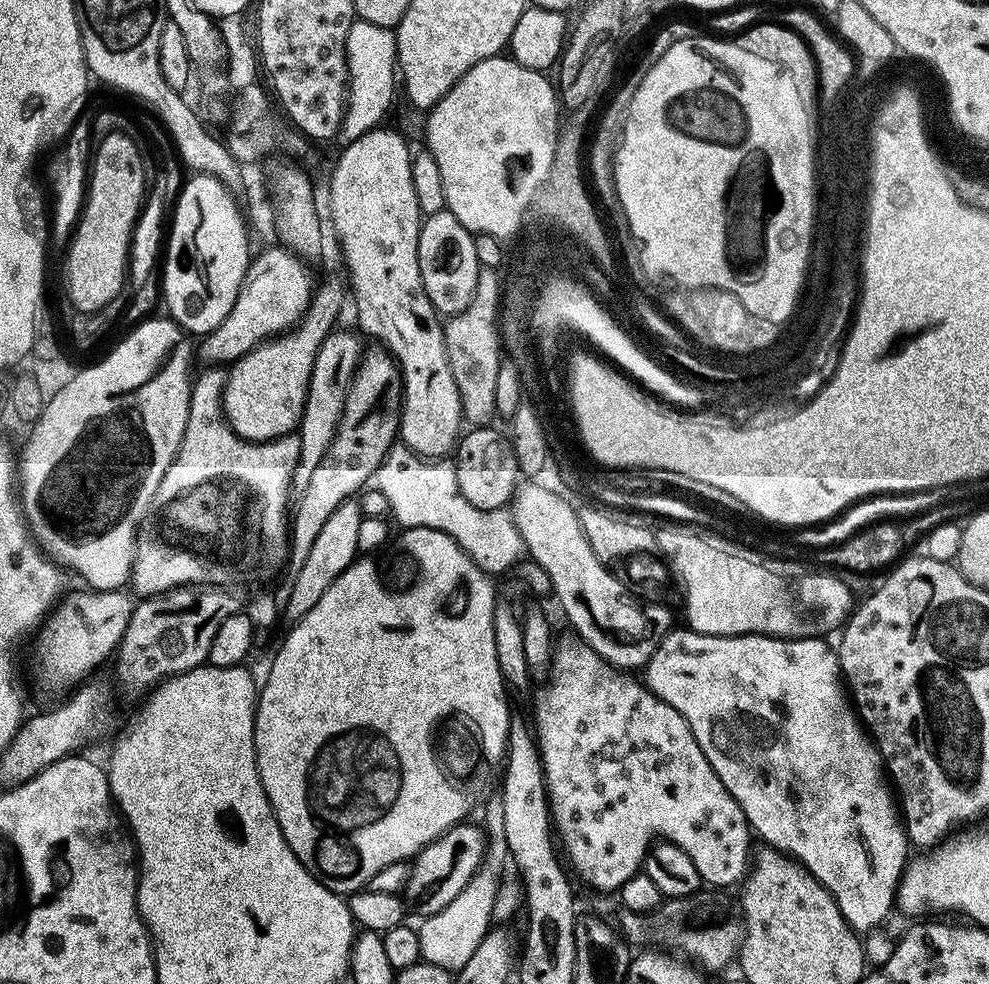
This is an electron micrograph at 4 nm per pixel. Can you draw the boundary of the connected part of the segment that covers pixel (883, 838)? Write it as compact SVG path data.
M687 626L673 627L671 632L665 633L659 646L654 650L647 667L643 669L642 679L648 689L662 702L674 706L682 718L690 726L694 738L698 738L698 746L702 746L702 754L706 754L706 762L718 774L722 786L730 790L734 802L746 814L748 826L757 837L764 839L763 843L770 848L776 848L785 856L797 860L799 864L838 902L838 910L846 918L846 922L855 928L857 933L865 934L871 928L876 928L888 916L888 911L893 911L896 899L896 887L900 885L900 875L910 859L910 845L908 834L902 823L902 813L898 807L897 797L890 787L889 777L880 752L872 743L861 719L856 715L850 703L849 693L842 683L840 674L840 661L837 653L832 652L824 645L823 639L795 639L785 640L779 636L707 636L698 634Z

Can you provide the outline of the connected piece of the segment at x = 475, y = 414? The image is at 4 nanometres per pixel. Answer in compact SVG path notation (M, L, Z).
M488 270L481 271L479 283L484 286L477 288L475 296L469 303L467 309L456 315L449 315L444 329L444 345L448 355L448 365L454 374L454 382L460 395L460 410L465 421L468 420L472 426L488 426L493 423L492 419L497 419L496 399L494 390L498 390L498 370L502 363L502 347L500 333L497 332L497 321L494 317L498 312L498 292L497 289L485 288L486 284L492 280L493 273Z

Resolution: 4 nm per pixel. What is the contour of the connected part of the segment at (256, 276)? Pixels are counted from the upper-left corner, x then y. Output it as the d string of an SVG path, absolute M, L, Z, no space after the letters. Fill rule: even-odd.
M283 246L268 248L251 257L238 298L230 314L198 344L198 360L204 366L228 366L257 344L275 338L300 323L314 295L314 283L308 277L309 265Z

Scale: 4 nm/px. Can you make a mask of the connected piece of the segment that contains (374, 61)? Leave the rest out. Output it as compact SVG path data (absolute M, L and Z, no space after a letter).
M355 19L347 34L345 56L348 60L349 96L341 128L337 132L337 141L341 145L356 141L362 134L385 121L383 118L392 104L394 90L398 88L395 31Z

